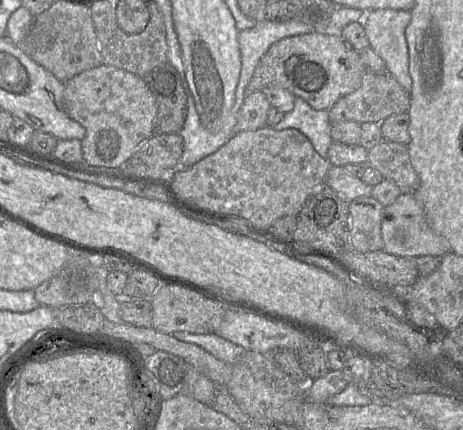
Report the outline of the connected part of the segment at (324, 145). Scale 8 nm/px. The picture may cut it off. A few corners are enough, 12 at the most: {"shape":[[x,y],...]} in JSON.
{"shape":[[296,97],[271,127],[301,131],[323,157],[333,142],[329,109]]}

